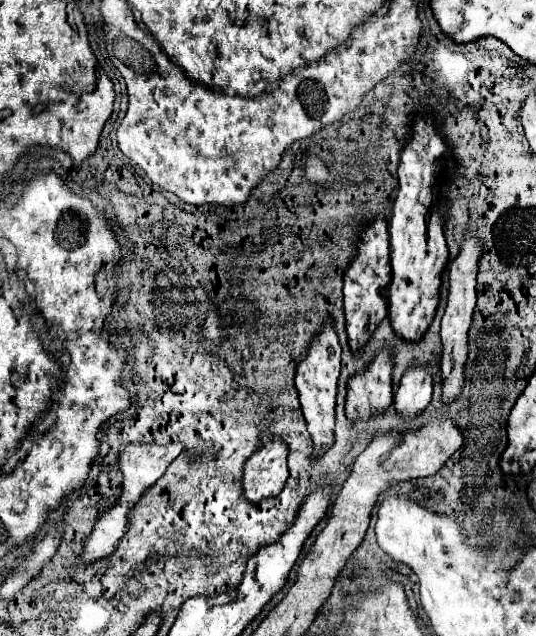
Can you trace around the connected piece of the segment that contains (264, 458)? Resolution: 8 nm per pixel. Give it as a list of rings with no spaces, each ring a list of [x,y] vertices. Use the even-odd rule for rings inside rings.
[[[264,435],[264,445],[246,461],[244,495],[250,503],[276,497],[288,479],[288,447],[280,437]]]

